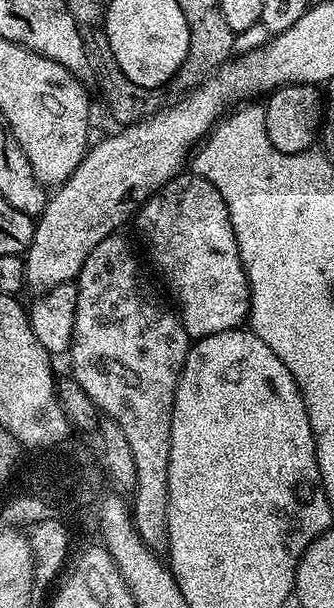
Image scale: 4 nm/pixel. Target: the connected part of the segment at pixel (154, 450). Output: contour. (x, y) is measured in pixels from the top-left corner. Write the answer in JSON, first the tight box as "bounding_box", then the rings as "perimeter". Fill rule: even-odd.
{"bounding_box":[67,233,191,549],"perimeter":[[[114,233],[99,241],[77,274],[75,329],[67,360],[73,366],[71,377],[83,385],[98,412],[119,421],[119,429],[127,436],[135,457],[131,518],[141,540],[149,548],[160,549],[169,541],[167,469],[173,406],[191,340],[178,312],[157,296],[141,272],[137,255],[123,236]]]}

